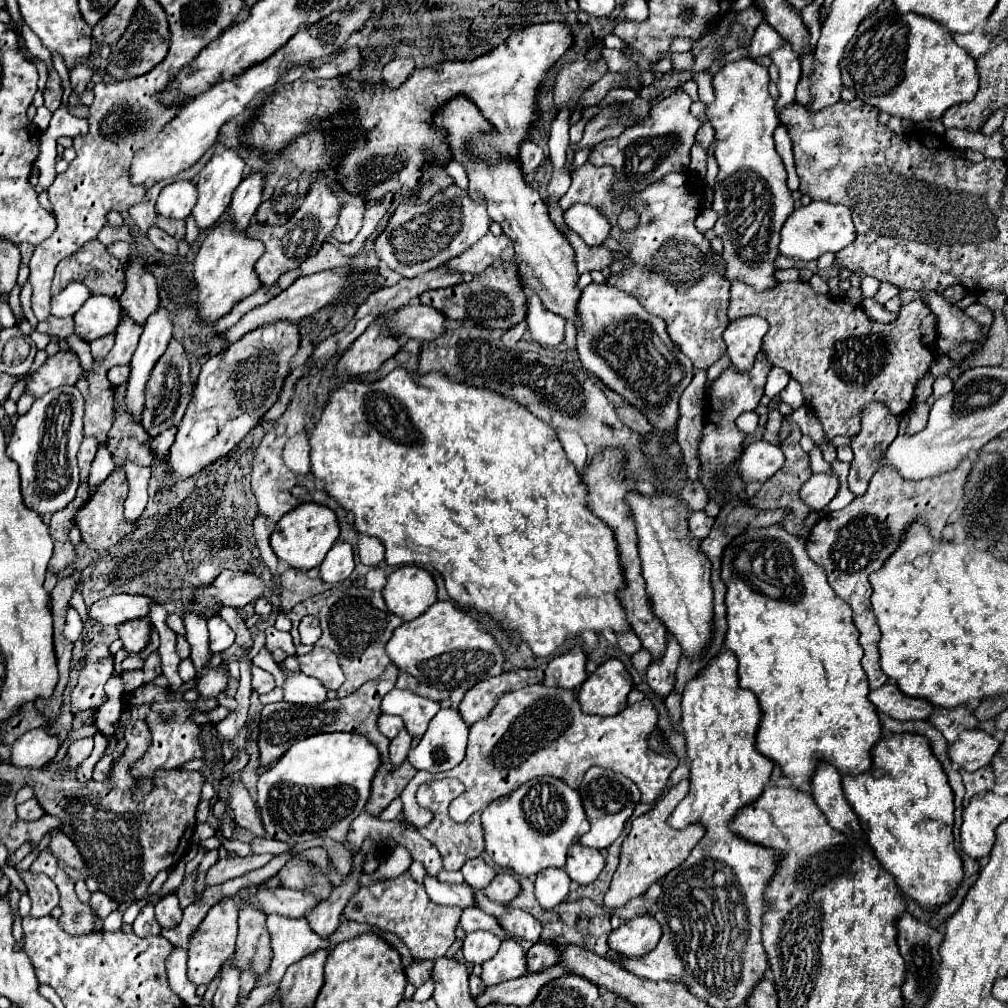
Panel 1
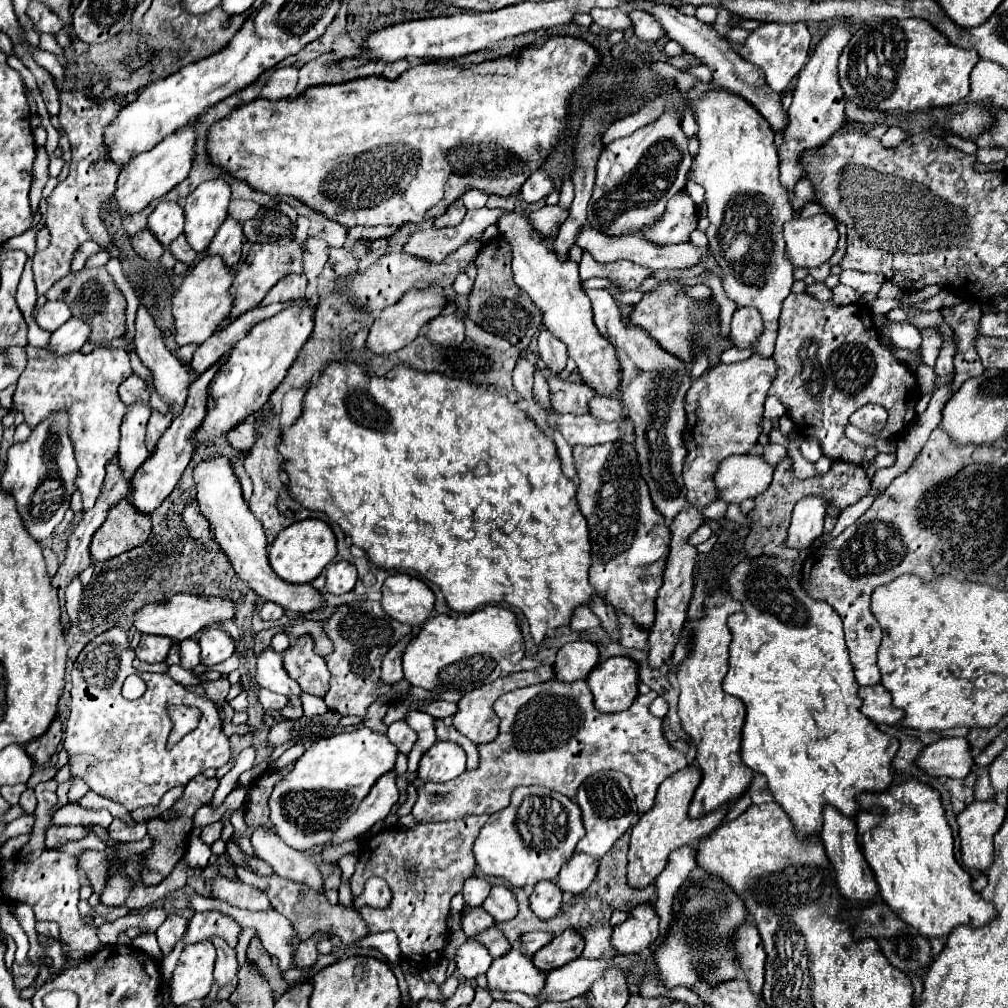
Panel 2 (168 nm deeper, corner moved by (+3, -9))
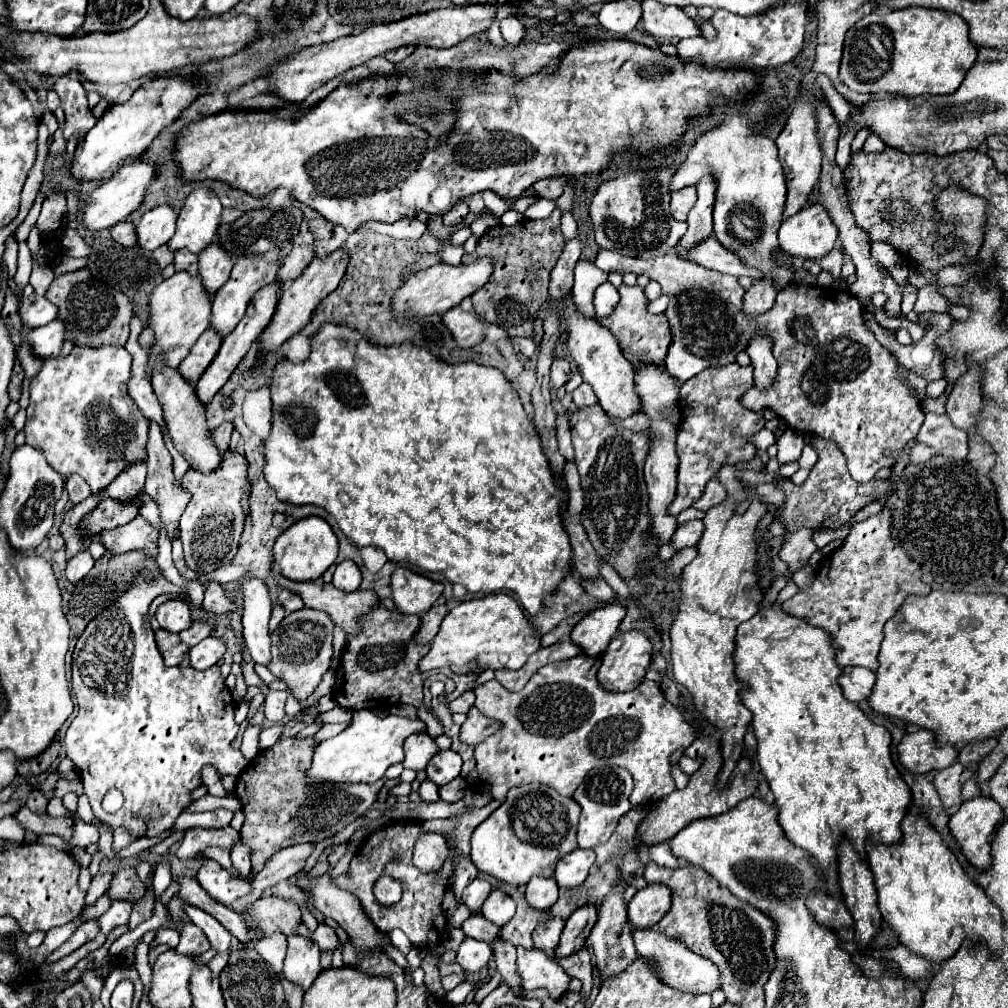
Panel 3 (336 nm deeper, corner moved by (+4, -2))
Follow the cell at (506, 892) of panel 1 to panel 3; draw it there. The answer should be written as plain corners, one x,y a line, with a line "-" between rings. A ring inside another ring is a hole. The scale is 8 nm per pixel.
492,890
482,906
482,914
496,926
506,924
516,910
516,902
504,890

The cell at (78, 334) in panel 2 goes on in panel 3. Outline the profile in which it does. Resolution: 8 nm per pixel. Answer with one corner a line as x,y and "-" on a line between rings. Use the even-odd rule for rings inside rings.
52,320
52,324
32,330
28,342
38,358
54,358
60,356
62,352
64,334
66,334
66,324
62,320

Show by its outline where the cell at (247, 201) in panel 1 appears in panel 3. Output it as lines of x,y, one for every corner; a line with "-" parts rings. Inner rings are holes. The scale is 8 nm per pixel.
212,242
200,252
200,274
208,294
214,294
230,278
232,264
232,254
224,252
218,242

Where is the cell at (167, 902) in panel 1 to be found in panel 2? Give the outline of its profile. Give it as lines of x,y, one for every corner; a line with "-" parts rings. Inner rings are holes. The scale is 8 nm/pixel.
169,915
163,921
163,925
157,929
157,939
159,939
159,947
161,947
163,955
169,955
173,951
173,947
183,939
187,925
189,925
189,919
185,921
185,917
181,917
181,915

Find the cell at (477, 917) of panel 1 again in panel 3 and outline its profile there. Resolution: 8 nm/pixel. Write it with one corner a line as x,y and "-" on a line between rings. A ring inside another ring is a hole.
496,938
492,940
492,952
496,958
496,970
500,972
502,980
514,990
514,994
520,994
520,978
516,976
516,948
512,944
506,944
506,940

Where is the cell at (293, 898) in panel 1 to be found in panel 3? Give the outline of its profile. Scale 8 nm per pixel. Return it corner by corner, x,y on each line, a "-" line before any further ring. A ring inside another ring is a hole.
206,860
198,872
198,882
200,886
220,904
234,904
240,896
246,896
252,892
252,884
246,882
244,878
232,876
226,868
222,868
214,860

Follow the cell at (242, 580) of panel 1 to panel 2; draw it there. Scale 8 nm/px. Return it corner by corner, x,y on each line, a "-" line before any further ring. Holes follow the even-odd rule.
175,595
173,601
165,603
151,603
149,607
143,607
135,619
133,627
141,633
151,635
163,635
175,641
183,641
199,633
203,627
209,627
221,619
231,619
235,615
235,605
229,599
199,599
195,595

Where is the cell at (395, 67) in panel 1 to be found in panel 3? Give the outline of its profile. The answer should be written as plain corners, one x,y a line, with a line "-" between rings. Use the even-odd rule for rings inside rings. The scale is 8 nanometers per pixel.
402,46
402,48
396,48
396,50
386,52
384,56
386,56
390,62
402,62
402,60
408,58
412,52
414,52
414,46

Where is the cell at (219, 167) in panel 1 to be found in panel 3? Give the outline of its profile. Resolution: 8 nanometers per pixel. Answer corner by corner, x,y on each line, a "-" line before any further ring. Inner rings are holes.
194,188
178,214
176,234
168,242
170,250
188,248
200,254
216,236
222,218
222,204
210,188

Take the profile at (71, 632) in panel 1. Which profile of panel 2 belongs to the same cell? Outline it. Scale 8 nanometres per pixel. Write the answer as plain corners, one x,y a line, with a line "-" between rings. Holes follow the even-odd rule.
75,575
73,581
67,587
67,613
69,613
71,621
77,617
77,609
79,609
79,603
81,603
81,593
83,593
83,583
81,583
79,575

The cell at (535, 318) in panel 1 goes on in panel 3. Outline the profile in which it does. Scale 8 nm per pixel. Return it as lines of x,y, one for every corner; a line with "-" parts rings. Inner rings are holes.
554,358
552,362
552,370
550,370
550,382
554,388
560,388
566,384
566,378
568,378
568,372
570,372
570,364
568,361
562,358

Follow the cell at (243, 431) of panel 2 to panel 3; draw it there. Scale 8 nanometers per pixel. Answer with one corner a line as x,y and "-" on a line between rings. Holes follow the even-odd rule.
224,422
224,424
220,424
216,430
212,430
212,432
210,432
210,436
216,440
218,450
220,450
222,454
226,452
226,446
230,444
232,430
234,430
234,424
232,424
232,422

